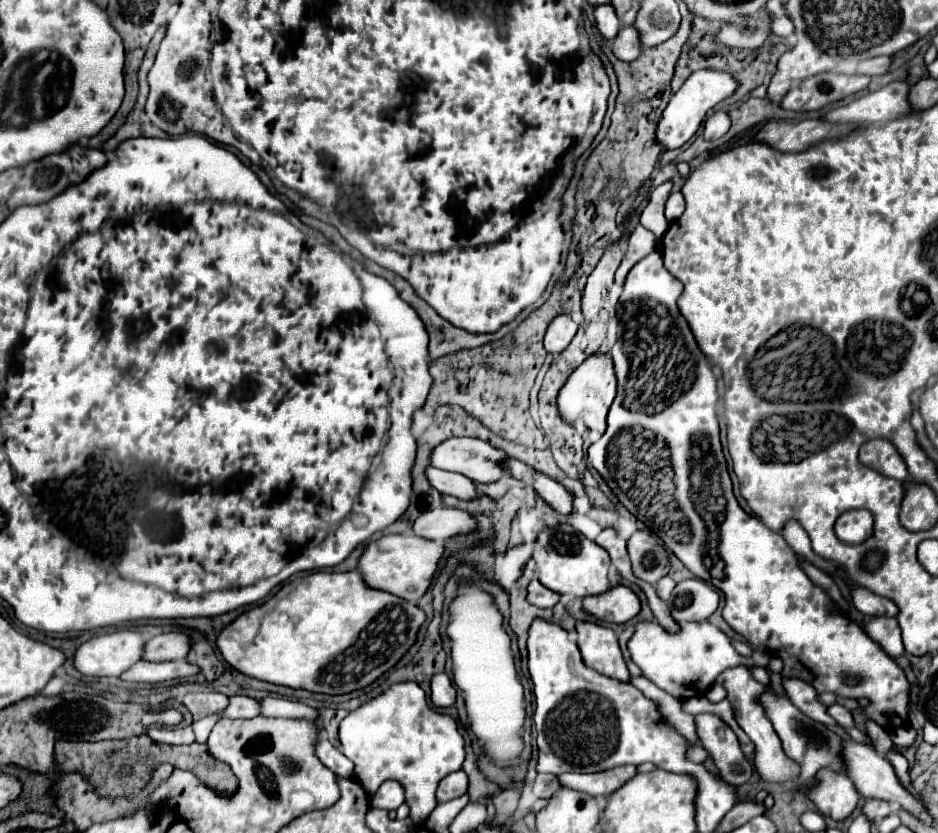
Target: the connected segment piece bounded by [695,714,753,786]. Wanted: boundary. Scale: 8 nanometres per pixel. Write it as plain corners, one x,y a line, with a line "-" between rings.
699,714
695,718
701,744
715,760
721,778
735,786
745,784
753,774
753,766
745,760
735,732
715,714

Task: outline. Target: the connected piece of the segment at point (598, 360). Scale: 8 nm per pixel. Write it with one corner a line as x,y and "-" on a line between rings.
593,354
589,356
567,380
567,386
561,388
559,392
559,412
565,422
583,422
587,430
605,430
605,418
609,412
609,406
613,404
615,398
615,388
617,388
617,378
613,370
613,362
609,356
603,354

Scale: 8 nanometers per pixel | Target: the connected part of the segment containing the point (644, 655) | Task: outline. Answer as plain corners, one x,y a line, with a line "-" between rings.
647,620
633,626
635,632
627,642
631,660
641,668
645,678
677,700
705,696
723,670
745,664
745,658
735,652
731,640
709,622
679,622
677,632
669,632
659,622

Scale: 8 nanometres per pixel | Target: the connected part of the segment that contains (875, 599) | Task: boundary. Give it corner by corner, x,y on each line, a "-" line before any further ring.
853,588
851,594
853,594
855,608
859,612
867,614
867,616
873,616
873,618
877,618
877,616
897,616
897,612
899,612
899,608
893,600
889,600
885,596
877,596
877,594
873,594
865,588

